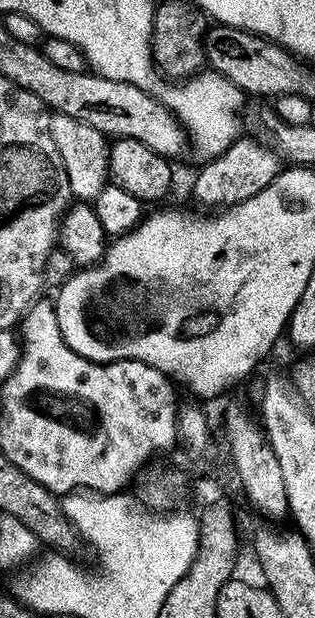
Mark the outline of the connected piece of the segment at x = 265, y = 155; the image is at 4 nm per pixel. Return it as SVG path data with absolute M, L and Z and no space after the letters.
M239 136L218 157L209 158L203 164L206 166L195 175L194 197L200 204L207 205L207 210L218 211L223 207L244 203L252 199L252 195L260 195L260 191L264 191L264 187L268 187L268 183L272 183L272 179L282 172L283 162L271 146L266 143L261 145L246 136Z

